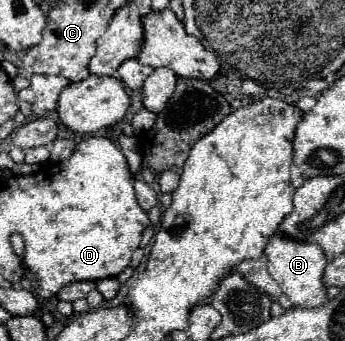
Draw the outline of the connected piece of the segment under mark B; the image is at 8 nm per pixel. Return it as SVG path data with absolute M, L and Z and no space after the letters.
M278 232L268 240L264 256L268 260L270 276L280 284L282 292L292 300L294 306L316 308L326 300L324 286L322 286L322 270L328 262L328 256L324 256L324 250L320 248L320 244L292 240L286 234Z

